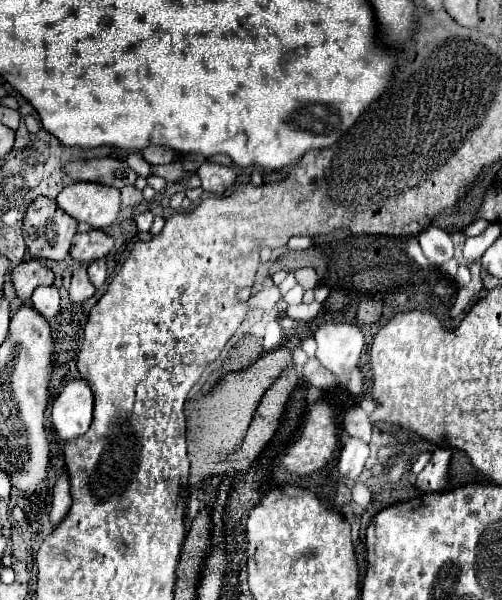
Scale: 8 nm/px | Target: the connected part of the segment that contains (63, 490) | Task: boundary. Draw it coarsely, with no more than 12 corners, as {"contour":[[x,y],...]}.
{"contour":[[61,470],[53,488],[51,524],[57,526],[71,506],[67,470]]}

